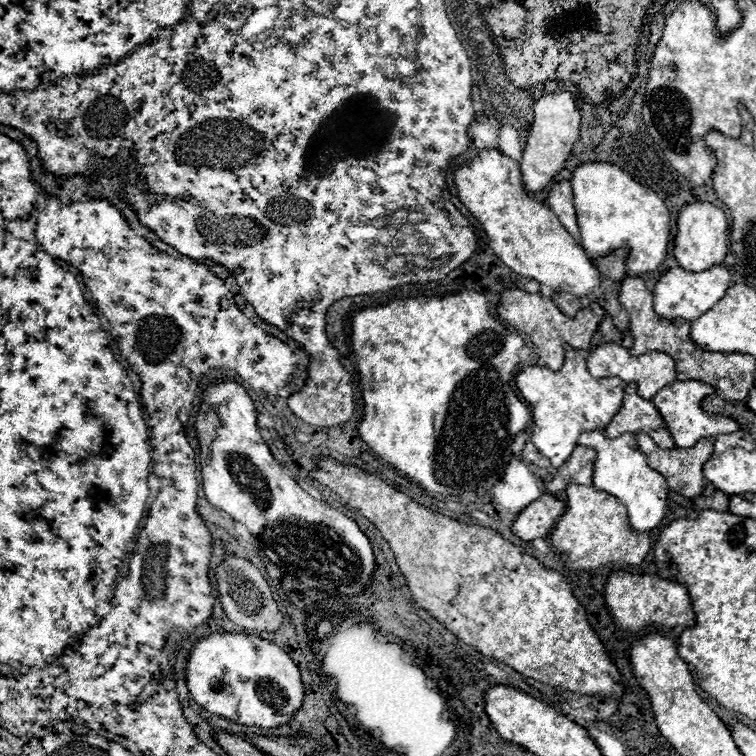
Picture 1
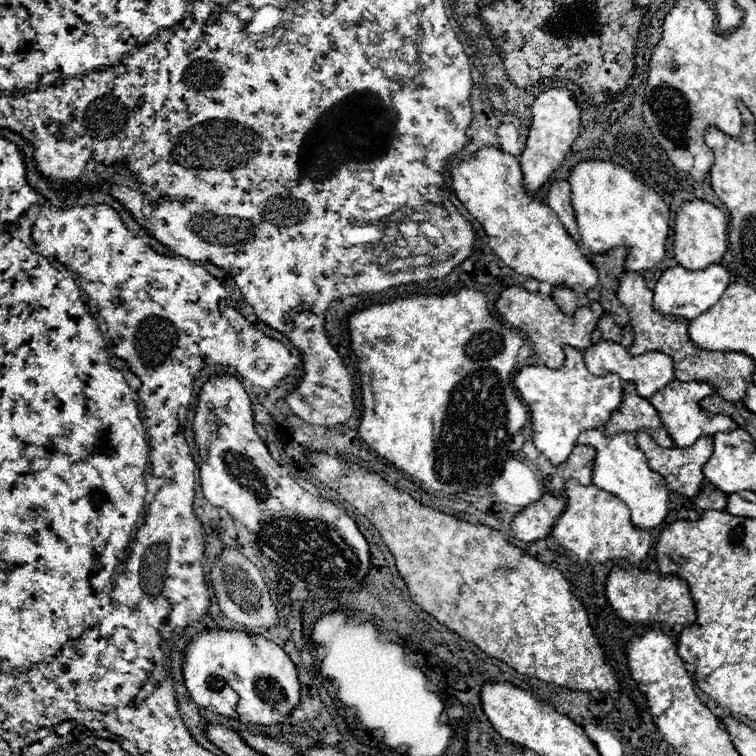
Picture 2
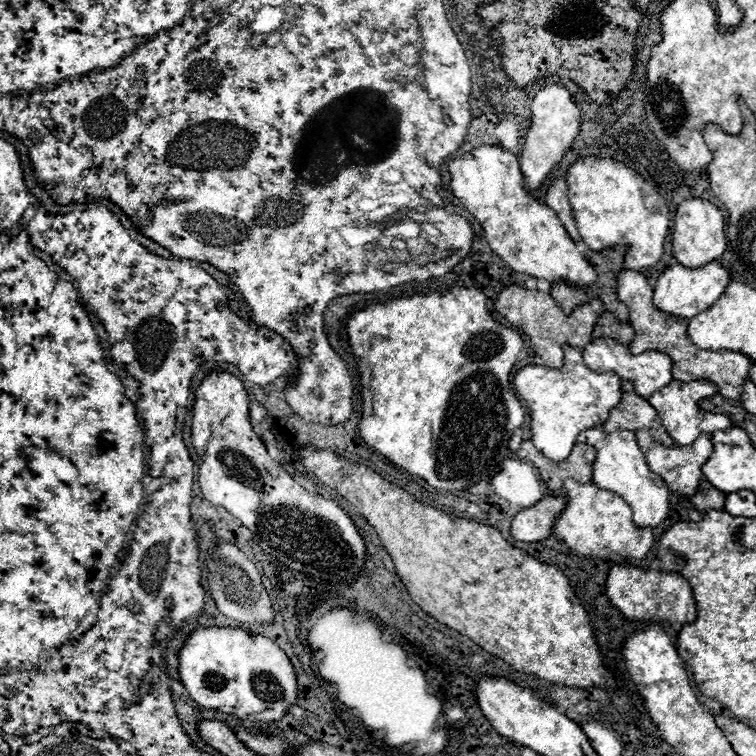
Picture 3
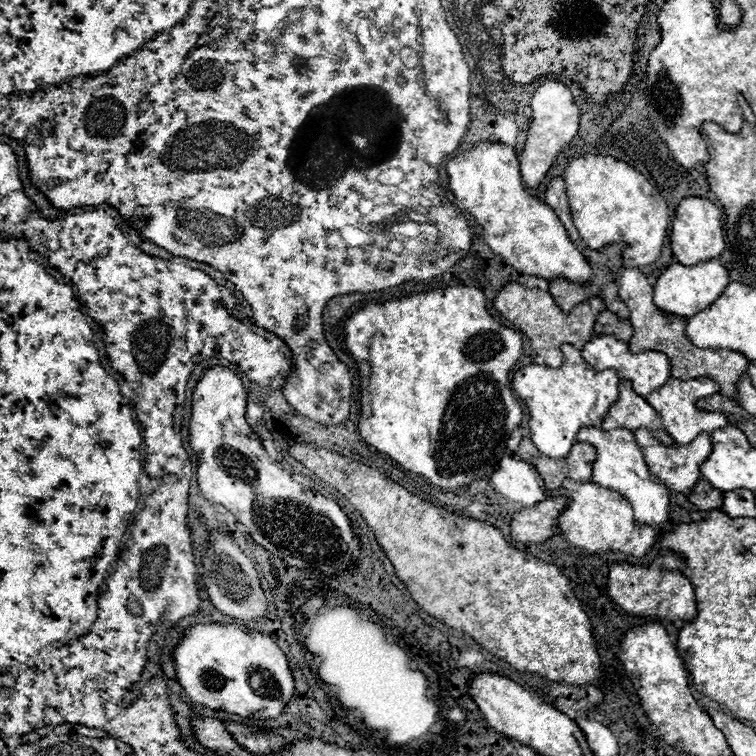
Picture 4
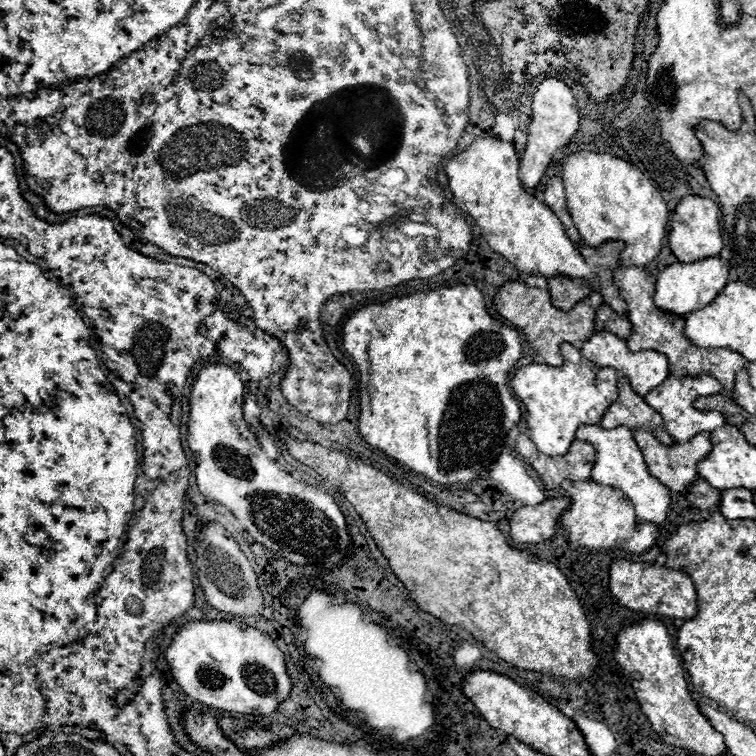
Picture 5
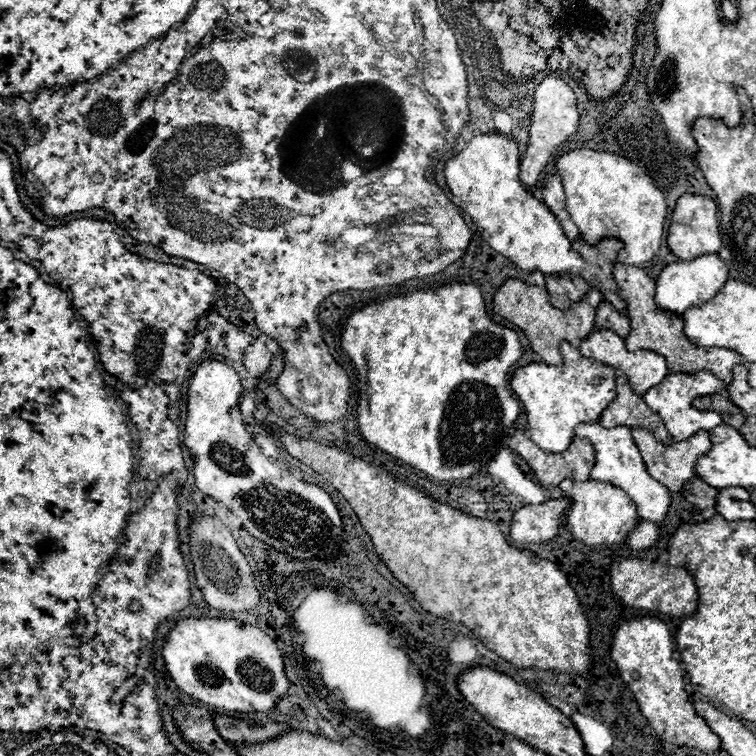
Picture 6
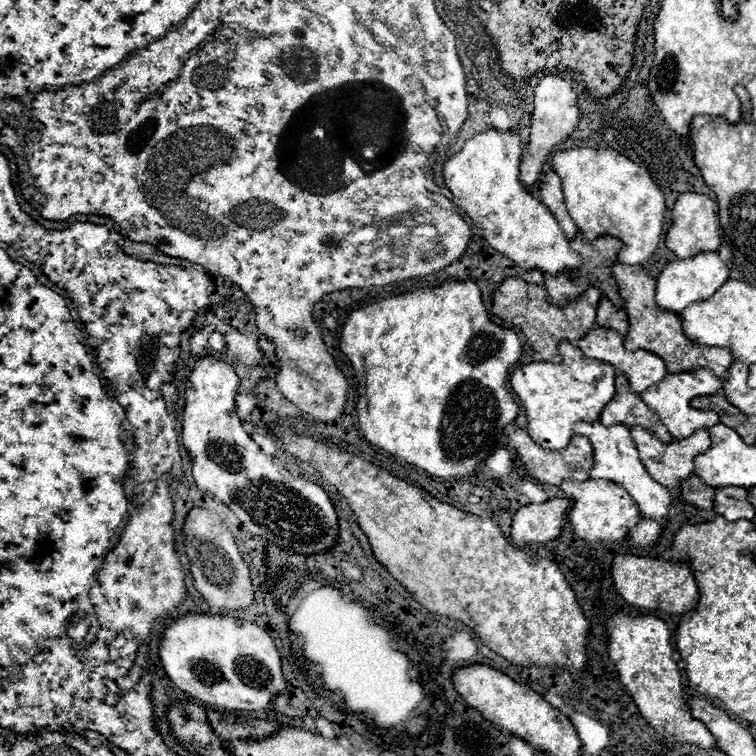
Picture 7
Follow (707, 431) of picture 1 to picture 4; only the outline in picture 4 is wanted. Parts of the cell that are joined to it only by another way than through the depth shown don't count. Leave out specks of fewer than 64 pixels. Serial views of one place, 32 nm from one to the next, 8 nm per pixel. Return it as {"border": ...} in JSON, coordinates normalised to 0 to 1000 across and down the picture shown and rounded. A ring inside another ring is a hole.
{"border":[[[926,497],[923,503],[899,503],[899,500],[886,500],[878,511],[862,516],[854,524],[854,532],[876,550],[878,566],[881,571],[892,579],[894,587],[913,587],[926,571],[944,571],[947,566],[958,566],[963,561],[958,548],[950,545],[926,545],[918,534],[923,526],[929,524],[942,524],[950,521],[952,511],[947,508],[947,503],[939,503],[934,497]]]}

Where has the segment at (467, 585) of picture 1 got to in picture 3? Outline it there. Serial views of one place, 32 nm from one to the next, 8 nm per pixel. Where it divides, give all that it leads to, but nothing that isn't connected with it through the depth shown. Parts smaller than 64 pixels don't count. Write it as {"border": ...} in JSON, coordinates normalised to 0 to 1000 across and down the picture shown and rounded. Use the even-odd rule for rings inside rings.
{"border":[[[397,590],[394,606],[413,627],[418,627],[437,646],[447,648],[487,688],[487,693],[497,701],[503,717],[508,720],[511,730],[516,733],[524,749],[524,759],[534,770],[545,794],[561,810],[566,810],[593,831],[601,831],[608,839],[619,841],[635,857],[672,876],[685,889],[709,892],[717,899],[759,910],[812,907],[807,886],[796,881],[780,817],[762,786],[757,783],[751,765],[735,749],[720,746],[706,735],[698,735],[696,730],[675,722],[661,701],[651,696],[606,685],[601,680],[590,680],[587,675],[563,669],[542,651],[513,638],[487,616],[460,611],[458,606],[415,590]]]}

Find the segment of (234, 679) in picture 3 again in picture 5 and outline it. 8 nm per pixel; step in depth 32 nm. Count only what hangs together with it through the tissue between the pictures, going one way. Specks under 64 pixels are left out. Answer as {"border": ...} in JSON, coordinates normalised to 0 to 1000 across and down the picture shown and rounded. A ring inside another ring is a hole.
{"border":[[[251,820],[230,836],[217,868],[230,902],[251,923],[299,942],[360,944],[386,910],[373,860],[357,841],[315,820]]]}

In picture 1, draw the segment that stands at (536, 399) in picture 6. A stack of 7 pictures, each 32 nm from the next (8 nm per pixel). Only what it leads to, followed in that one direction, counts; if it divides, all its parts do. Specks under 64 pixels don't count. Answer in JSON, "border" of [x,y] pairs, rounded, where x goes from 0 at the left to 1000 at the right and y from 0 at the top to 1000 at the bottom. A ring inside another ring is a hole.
{"border":[[[749,458],[749,476],[741,489],[696,484],[683,497],[683,513],[704,542],[704,587],[722,603],[733,619],[743,616],[770,571],[796,569],[823,537],[823,503],[817,497],[786,500],[765,463]]]}

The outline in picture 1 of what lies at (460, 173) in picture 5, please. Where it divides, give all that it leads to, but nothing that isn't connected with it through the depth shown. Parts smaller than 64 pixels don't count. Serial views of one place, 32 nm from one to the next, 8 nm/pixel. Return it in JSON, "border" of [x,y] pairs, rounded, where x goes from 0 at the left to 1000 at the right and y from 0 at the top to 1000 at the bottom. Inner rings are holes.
{"border":[[[653,196],[635,198],[632,206],[624,209],[624,214],[616,214],[601,225],[601,246],[603,246],[606,265],[622,278],[622,283],[640,302],[640,307],[646,312],[646,325],[683,362],[704,368],[714,376],[725,376],[730,384],[757,386],[759,392],[778,392],[794,376],[794,360],[786,354],[783,344],[772,336],[772,328],[741,296],[738,286],[722,270],[714,270],[714,267],[698,262],[696,249],[690,243],[688,220],[675,206],[669,206]]]}

